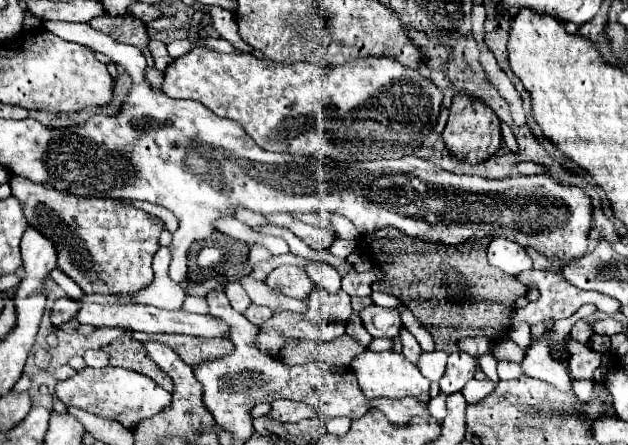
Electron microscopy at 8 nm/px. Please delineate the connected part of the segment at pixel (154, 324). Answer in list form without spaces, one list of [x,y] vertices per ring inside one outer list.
[[[84,303],[74,317],[78,323],[88,323],[92,327],[122,327],[128,331],[144,331],[144,333],[186,333],[196,337],[222,337],[228,333],[228,325],[222,319],[210,315],[196,315],[188,311],[166,311],[152,305],[134,305],[134,303],[116,303],[116,305],[98,305]]]

